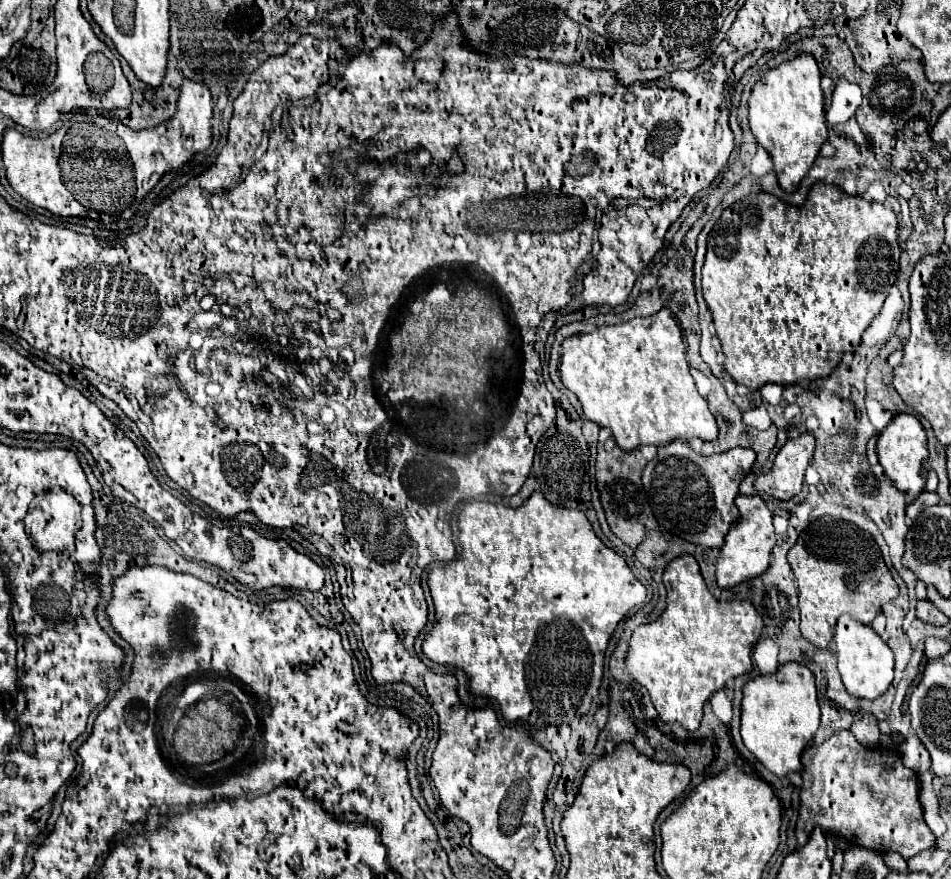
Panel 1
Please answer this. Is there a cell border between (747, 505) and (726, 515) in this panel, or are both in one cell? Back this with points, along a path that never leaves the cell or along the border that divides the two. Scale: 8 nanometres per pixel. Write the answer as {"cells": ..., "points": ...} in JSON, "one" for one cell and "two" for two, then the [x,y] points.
{"cells":"two","points":[[718,551],[725,543],[725,538],[731,526],[739,519],[739,511],[734,503],[739,493]]}

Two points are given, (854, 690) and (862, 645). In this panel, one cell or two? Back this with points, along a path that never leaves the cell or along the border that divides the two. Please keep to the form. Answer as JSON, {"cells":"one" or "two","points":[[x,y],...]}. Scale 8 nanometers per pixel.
{"cells":"one","points":[[862,668]]}

